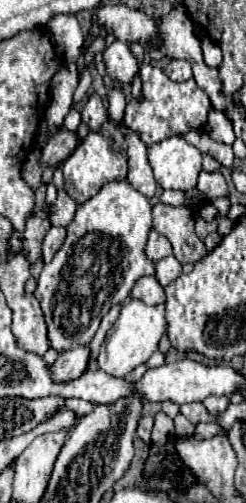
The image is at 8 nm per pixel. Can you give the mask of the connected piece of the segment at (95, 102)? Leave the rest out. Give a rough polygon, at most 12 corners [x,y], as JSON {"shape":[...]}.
{"shape":[[88,96],[82,110],[82,120],[90,130],[98,130],[108,120],[102,96]]}

